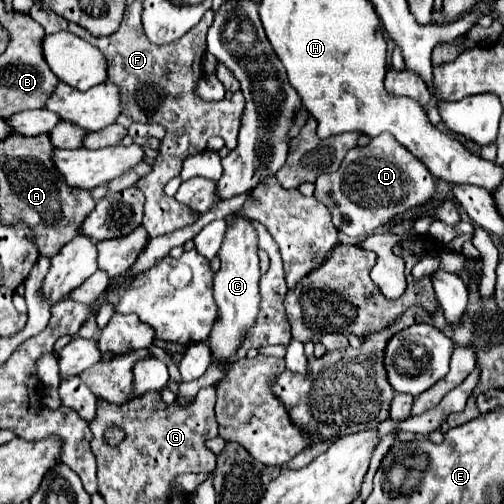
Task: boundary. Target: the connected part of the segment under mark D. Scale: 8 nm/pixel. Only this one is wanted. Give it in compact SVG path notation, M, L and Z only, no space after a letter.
M382 133L370 139L366 147L354 147L336 173L320 175L314 197L330 209L332 223L340 233L364 239L412 207L432 203L436 197L436 179L392 135Z

